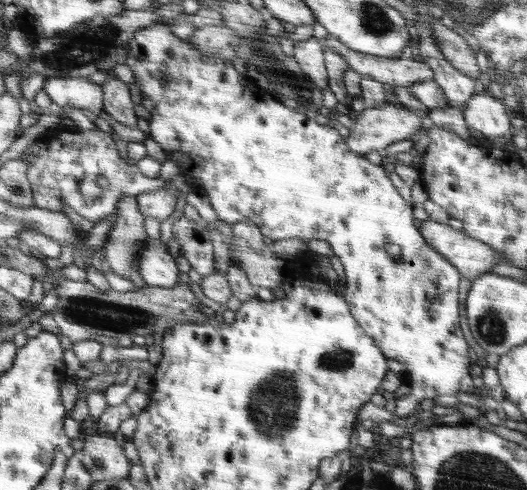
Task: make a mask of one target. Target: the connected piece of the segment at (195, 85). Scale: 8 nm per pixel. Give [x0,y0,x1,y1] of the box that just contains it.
[126,25,476,417]

